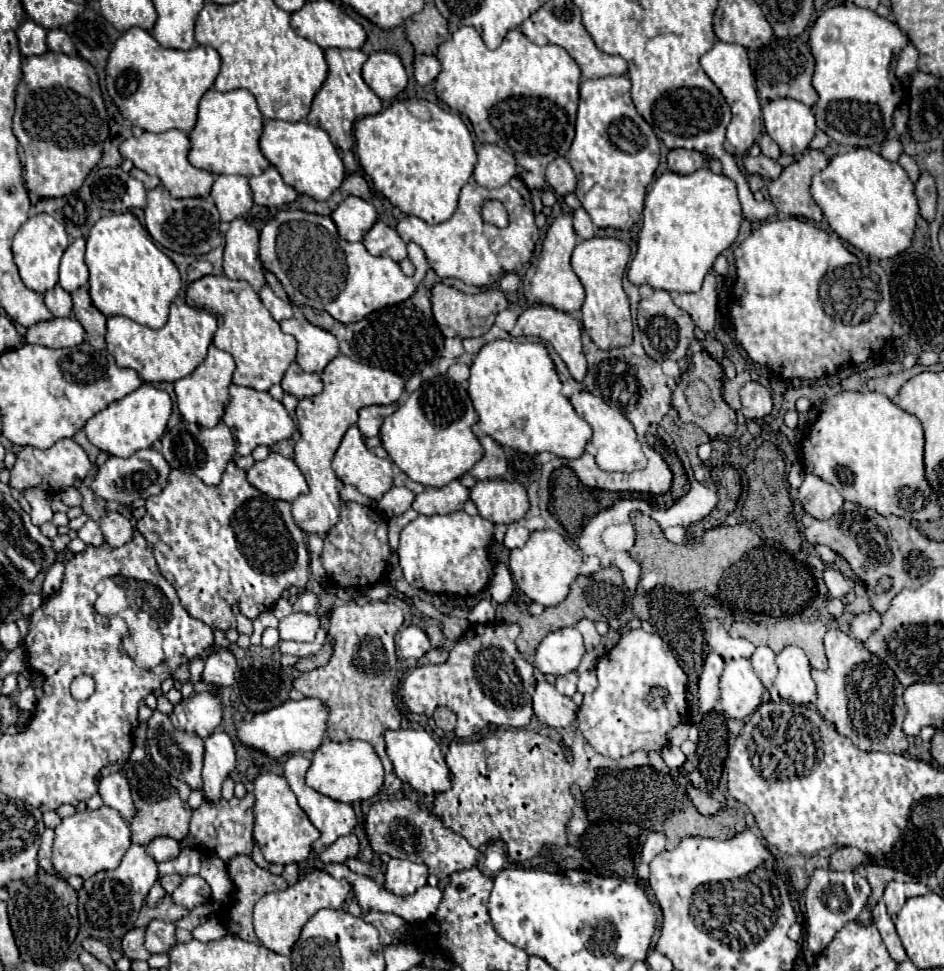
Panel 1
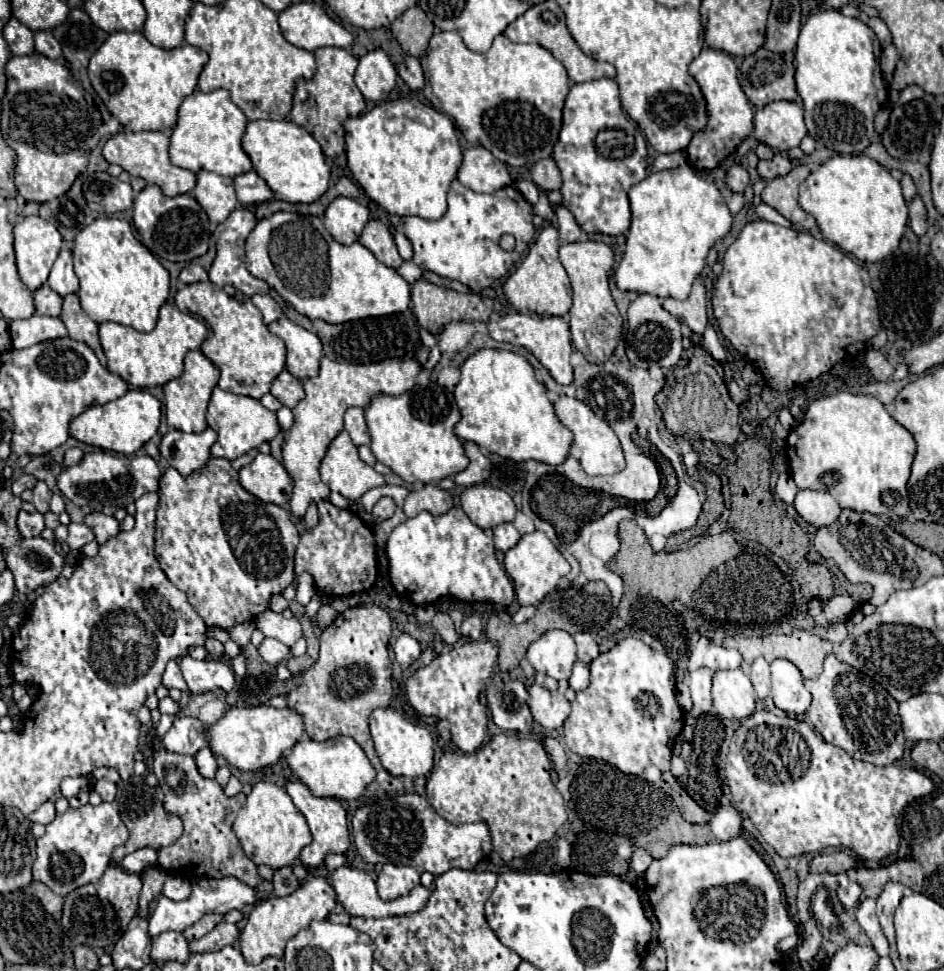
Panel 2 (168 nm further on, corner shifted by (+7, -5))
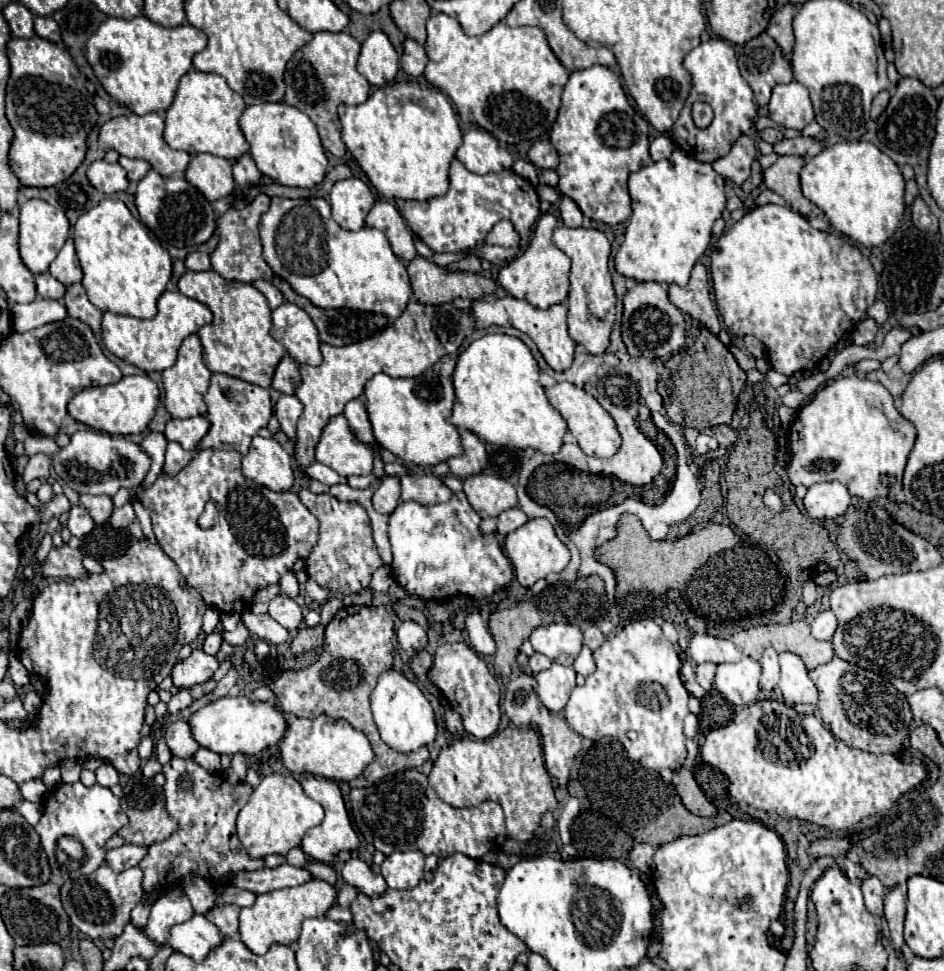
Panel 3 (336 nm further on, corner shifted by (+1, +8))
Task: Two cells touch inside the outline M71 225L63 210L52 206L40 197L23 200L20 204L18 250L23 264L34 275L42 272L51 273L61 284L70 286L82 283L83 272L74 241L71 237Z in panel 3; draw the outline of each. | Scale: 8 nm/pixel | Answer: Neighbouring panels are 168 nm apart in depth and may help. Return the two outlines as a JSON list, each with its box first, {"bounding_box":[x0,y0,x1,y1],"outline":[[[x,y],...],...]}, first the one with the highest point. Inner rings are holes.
[{"bounding_box":[18,197,71,275],"outline":[[[40,197],[23,200],[20,204],[18,250],[23,264],[34,275],[47,272],[61,248],[71,236],[71,225],[63,210]]]},{"bounding_box":[48,236,83,287],"outline":[[[71,236],[65,241],[55,260],[51,262],[48,271],[53,278],[59,280],[65,287],[82,283],[83,272]]]}]

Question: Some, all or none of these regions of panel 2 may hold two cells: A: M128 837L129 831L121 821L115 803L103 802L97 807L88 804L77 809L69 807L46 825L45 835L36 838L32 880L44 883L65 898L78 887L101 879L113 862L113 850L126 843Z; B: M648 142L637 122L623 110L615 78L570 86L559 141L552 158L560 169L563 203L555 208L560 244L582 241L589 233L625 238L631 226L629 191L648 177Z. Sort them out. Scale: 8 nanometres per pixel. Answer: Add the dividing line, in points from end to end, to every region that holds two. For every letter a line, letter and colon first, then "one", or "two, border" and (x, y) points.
A: one
B: two, border (562, 204), (572, 213), (583, 235)

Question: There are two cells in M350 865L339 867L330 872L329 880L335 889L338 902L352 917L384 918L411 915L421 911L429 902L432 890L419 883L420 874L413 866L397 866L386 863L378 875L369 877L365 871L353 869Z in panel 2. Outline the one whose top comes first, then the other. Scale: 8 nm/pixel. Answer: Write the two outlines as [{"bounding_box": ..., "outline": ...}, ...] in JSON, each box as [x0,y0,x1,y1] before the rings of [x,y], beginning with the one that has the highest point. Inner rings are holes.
[{"bounding_box":[375,863,420,901],"outline":[[[391,863],[383,865],[383,869],[375,875],[377,892],[381,899],[390,901],[410,894],[413,888],[420,885],[420,874],[413,866],[397,866]]]},{"bounding_box":[329,864,431,918],"outline":[[[351,864],[339,867],[335,871],[330,872],[329,880],[330,884],[335,889],[338,902],[343,905],[345,912],[349,913],[352,917],[366,917],[366,918],[384,918],[391,916],[411,915],[421,911],[425,904],[429,902],[429,896],[431,896],[431,888],[426,888],[423,885],[417,885],[410,891],[410,894],[404,897],[397,897],[390,901],[384,901],[379,897],[377,892],[376,880],[373,875],[369,877],[365,871],[361,869],[353,869]]]}]

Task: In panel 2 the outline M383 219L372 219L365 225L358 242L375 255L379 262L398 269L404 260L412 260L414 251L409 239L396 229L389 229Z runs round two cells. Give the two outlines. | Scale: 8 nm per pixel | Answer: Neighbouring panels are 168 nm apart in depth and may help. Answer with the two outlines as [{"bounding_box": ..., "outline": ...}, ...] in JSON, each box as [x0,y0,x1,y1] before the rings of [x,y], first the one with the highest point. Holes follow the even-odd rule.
[{"bounding_box":[358,218,404,270],"outline":[[[381,218],[369,220],[358,242],[369,249],[383,265],[397,270],[403,264],[404,259],[398,253],[392,227],[389,229],[385,223],[381,223],[382,220]]]},{"bounding_box":[392,229,414,260],"outline":[[[393,229],[392,232],[397,250],[399,255],[404,259],[404,260],[412,260],[414,251],[413,251],[413,245],[409,242],[409,239],[401,233],[401,231],[398,231],[396,229]]]}]

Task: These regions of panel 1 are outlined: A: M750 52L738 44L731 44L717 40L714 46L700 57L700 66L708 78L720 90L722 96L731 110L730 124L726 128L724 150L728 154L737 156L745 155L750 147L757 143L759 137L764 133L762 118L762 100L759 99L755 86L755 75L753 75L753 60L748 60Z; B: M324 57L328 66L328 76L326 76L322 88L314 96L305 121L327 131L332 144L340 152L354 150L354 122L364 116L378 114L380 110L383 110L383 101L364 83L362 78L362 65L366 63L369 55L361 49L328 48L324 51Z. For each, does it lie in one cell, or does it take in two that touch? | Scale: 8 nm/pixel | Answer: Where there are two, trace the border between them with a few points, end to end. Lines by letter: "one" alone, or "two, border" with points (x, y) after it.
A: one
B: one

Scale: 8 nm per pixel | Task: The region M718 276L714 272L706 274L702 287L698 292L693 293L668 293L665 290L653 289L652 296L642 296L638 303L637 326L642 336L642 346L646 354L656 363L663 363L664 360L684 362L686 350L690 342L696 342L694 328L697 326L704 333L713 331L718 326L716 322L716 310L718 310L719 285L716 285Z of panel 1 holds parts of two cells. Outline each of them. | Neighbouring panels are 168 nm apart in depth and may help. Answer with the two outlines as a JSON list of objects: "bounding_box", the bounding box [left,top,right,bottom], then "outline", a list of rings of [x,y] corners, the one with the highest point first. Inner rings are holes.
[{"bounding_box":[673,272,719,333],"outline":[[[714,272],[706,274],[702,287],[698,292],[673,293],[673,301],[678,308],[689,314],[694,325],[704,333],[713,331],[718,326],[716,322],[716,310],[718,310],[719,285],[716,285],[718,276]]]},{"bounding_box":[637,289,696,363],"outline":[[[653,289],[650,293],[652,293],[650,298],[646,298],[644,295],[638,303],[637,326],[640,329],[640,336],[642,336],[642,346],[647,356],[656,363],[663,363],[664,360],[682,363],[690,342],[696,342],[694,321],[689,314],[674,304],[671,293],[659,289]]]}]

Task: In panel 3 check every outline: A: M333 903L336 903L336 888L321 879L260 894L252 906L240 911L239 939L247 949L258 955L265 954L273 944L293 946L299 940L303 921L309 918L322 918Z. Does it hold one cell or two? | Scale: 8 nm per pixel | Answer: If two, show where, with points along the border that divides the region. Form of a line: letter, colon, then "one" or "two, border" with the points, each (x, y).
A: one

